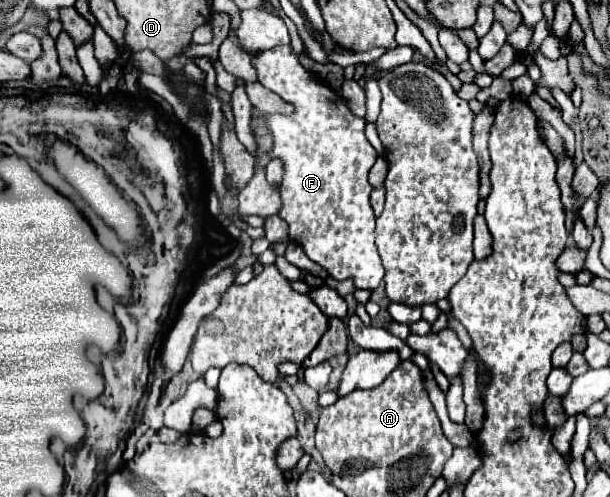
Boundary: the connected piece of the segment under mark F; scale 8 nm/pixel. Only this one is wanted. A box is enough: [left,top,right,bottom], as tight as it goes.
[251,45,383,289]

